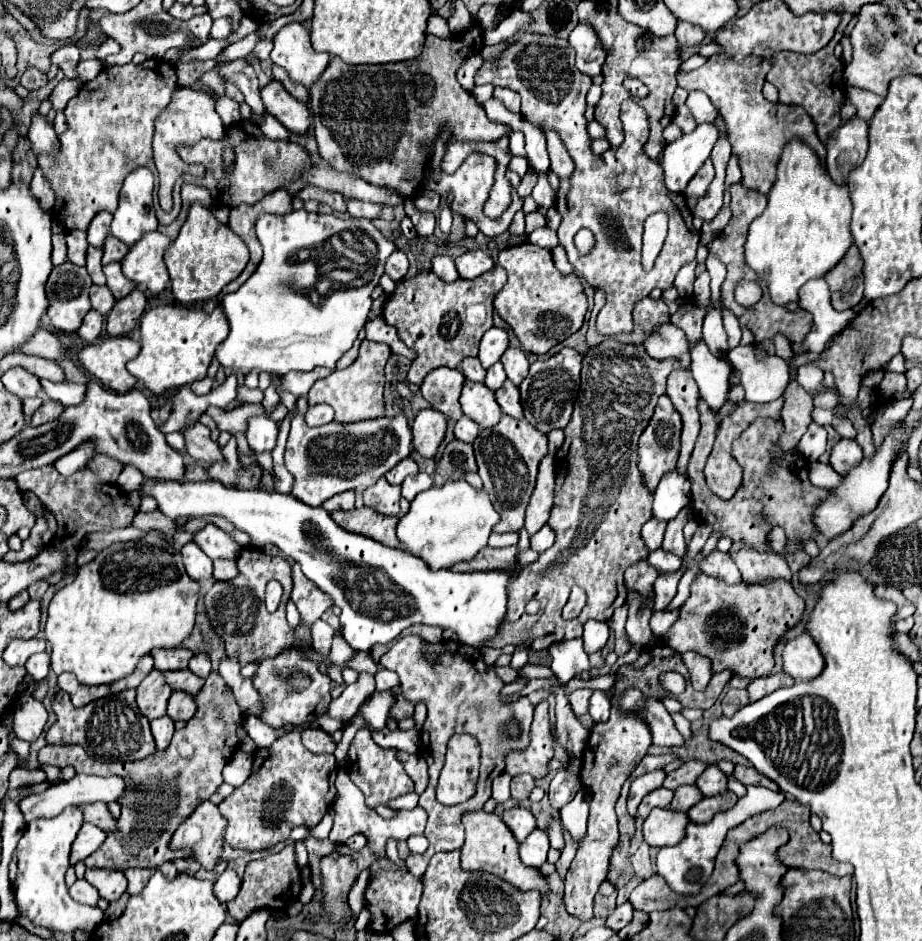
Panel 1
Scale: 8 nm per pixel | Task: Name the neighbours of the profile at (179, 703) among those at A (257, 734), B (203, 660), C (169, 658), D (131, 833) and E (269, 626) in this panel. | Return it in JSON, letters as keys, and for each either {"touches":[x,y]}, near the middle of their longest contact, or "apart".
{"A":"apart","B":"apart","C":"apart","D":{"touches":[196,709]},"E":"apart"}

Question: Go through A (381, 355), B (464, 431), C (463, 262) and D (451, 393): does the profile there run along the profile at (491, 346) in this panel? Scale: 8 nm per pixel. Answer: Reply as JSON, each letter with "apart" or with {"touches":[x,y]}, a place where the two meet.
{"A":"apart","B":"apart","C":"apart","D":"apart"}

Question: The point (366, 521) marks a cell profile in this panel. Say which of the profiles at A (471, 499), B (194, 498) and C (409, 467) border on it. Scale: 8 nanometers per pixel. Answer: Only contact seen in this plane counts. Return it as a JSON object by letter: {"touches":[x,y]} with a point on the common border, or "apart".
{"A":{"touches":[397,537]},"B":{"touches":[365,536]},"C":"apart"}

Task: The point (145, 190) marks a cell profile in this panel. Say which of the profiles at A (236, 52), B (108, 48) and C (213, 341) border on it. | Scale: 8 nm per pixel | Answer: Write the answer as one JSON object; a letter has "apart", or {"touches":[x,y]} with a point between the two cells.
{"A":"apart","B":"apart","C":"apart"}

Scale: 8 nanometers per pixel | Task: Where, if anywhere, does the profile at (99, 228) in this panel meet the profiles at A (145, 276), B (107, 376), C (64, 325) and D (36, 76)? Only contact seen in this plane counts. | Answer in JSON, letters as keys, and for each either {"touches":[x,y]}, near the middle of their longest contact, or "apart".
{"A":"apart","B":"apart","C":"apart","D":"apart"}

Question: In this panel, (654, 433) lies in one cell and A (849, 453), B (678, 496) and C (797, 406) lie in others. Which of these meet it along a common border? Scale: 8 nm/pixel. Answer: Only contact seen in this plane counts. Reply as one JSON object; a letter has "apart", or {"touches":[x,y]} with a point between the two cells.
{"A":"apart","B":{"touches":[661,477]},"C":"apart"}

